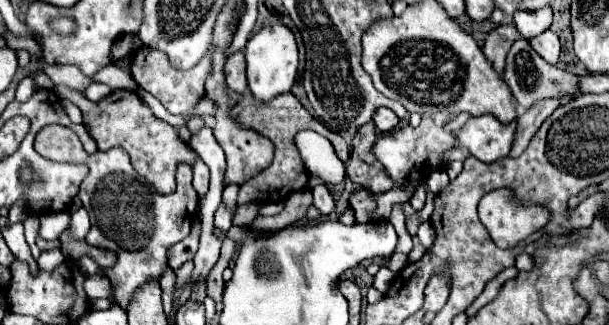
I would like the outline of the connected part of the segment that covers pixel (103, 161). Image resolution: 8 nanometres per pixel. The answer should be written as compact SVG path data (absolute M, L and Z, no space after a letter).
M49 125L39 131L35 149L51 161L85 163L89 167L89 175L79 191L83 207L91 217L91 231L85 241L95 247L117 251L119 261L113 269L107 269L105 275L111 277L121 307L127 307L135 287L149 279L159 279L167 265L167 249L191 231L191 223L199 211L199 197L191 185L193 169L189 165L179 165L175 193L157 195L153 187L133 169L129 155L121 147L87 155L71 129Z

